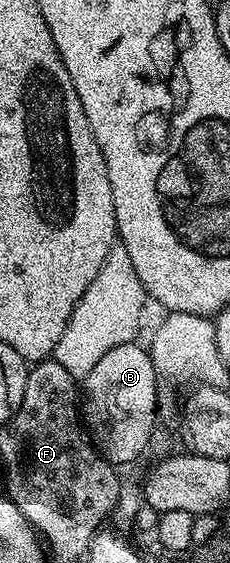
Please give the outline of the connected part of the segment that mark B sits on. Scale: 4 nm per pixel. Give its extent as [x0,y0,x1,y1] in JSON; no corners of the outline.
[82,341,160,465]

